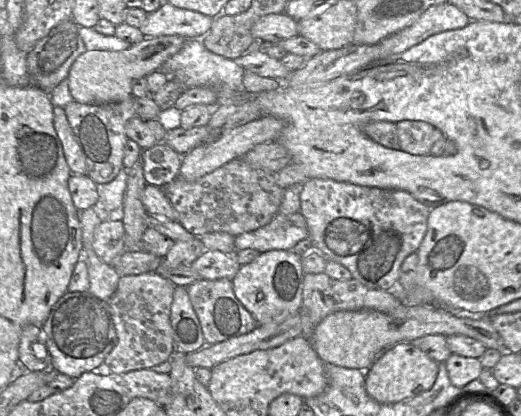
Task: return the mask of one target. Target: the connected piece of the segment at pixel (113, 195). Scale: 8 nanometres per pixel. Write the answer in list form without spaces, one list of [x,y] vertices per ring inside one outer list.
[[[121,169],[119,174],[109,183],[97,185],[98,201],[94,208],[102,221],[123,220],[123,199],[127,182],[127,170]]]

